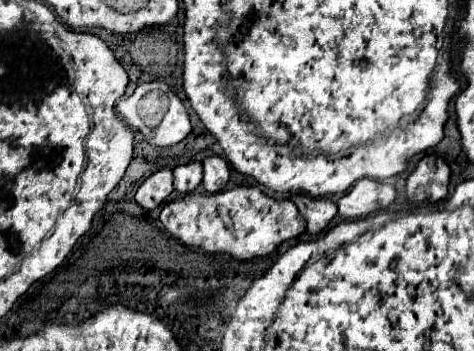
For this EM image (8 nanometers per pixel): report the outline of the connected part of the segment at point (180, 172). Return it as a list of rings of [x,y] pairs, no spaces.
[[[192,161],[186,165],[178,165],[174,169],[174,191],[178,195],[192,193],[202,181],[202,163]]]

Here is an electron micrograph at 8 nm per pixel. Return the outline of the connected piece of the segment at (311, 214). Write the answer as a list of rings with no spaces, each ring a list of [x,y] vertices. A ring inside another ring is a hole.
[[[292,195],[290,201],[296,203],[298,211],[302,211],[308,221],[308,233],[316,235],[328,227],[328,223],[338,213],[338,205],[328,199],[312,199],[308,195]]]

